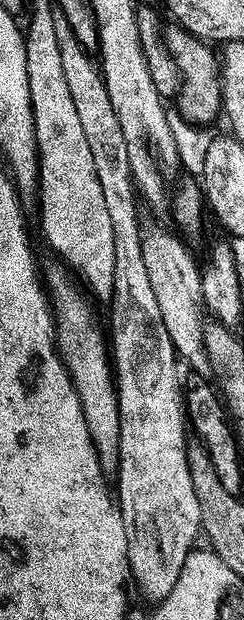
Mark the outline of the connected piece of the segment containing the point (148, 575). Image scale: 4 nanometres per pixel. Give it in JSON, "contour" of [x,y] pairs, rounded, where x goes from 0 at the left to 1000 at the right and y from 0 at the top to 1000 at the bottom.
{"contour":[[[225,26],[213,34],[230,47],[230,65],[242,69],[250,106],[262,108],[266,132],[279,134],[283,152],[295,153],[295,168],[311,173],[311,181],[328,190],[328,200],[344,210],[344,218],[361,229],[361,239],[377,242],[377,256],[393,268],[393,284],[410,287],[410,308],[426,315],[426,329],[443,340],[443,348],[459,358],[459,392],[475,392],[475,437],[467,439],[467,473],[443,482],[451,492],[451,537],[443,531],[443,553],[459,568],[459,600],[484,629],[484,668],[492,669],[492,721],[484,723],[484,753],[475,771],[484,769],[484,789],[475,782],[475,813],[484,823],[500,827],[508,850],[516,852],[516,903],[525,916],[549,923],[549,931],[574,939],[574,956],[586,965],[607,963],[623,973],[643,973],[676,966],[693,953],[730,937],[746,937],[742,916],[754,915],[754,905],[766,902],[783,887],[799,884],[795,871],[820,866],[828,860],[828,834],[836,819],[828,819],[832,803],[787,785],[787,766],[779,765],[779,748],[762,739],[770,710],[762,711],[762,685],[770,692],[770,669],[754,661],[754,627],[730,623],[730,589],[738,577],[713,566],[713,555],[689,540],[689,527],[672,527],[672,515],[656,515],[656,489],[639,489],[639,476],[623,469],[623,456],[607,456],[607,435],[590,432],[590,405],[582,403],[586,365],[566,365],[566,327],[574,316],[553,305],[549,292],[537,285],[525,260],[525,229],[508,224],[504,206],[475,189],[471,174],[459,173],[455,156],[443,153],[443,140],[418,127],[406,106],[389,94],[340,79],[336,71],[295,56],[295,44],[279,44],[279,31],[254,26]]]}

